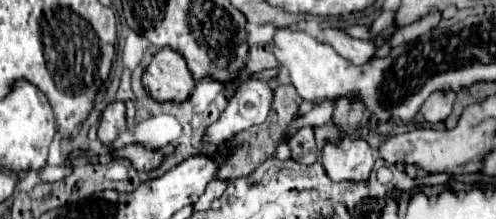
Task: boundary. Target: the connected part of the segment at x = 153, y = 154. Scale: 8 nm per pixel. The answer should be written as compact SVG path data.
M141 144L105 146L105 152L101 152L101 154L97 154L93 150L89 150L89 154L85 154L85 162L93 162L93 164L107 164L113 158L129 160L131 166L139 172L155 170L165 162L165 154L159 148L143 148Z

